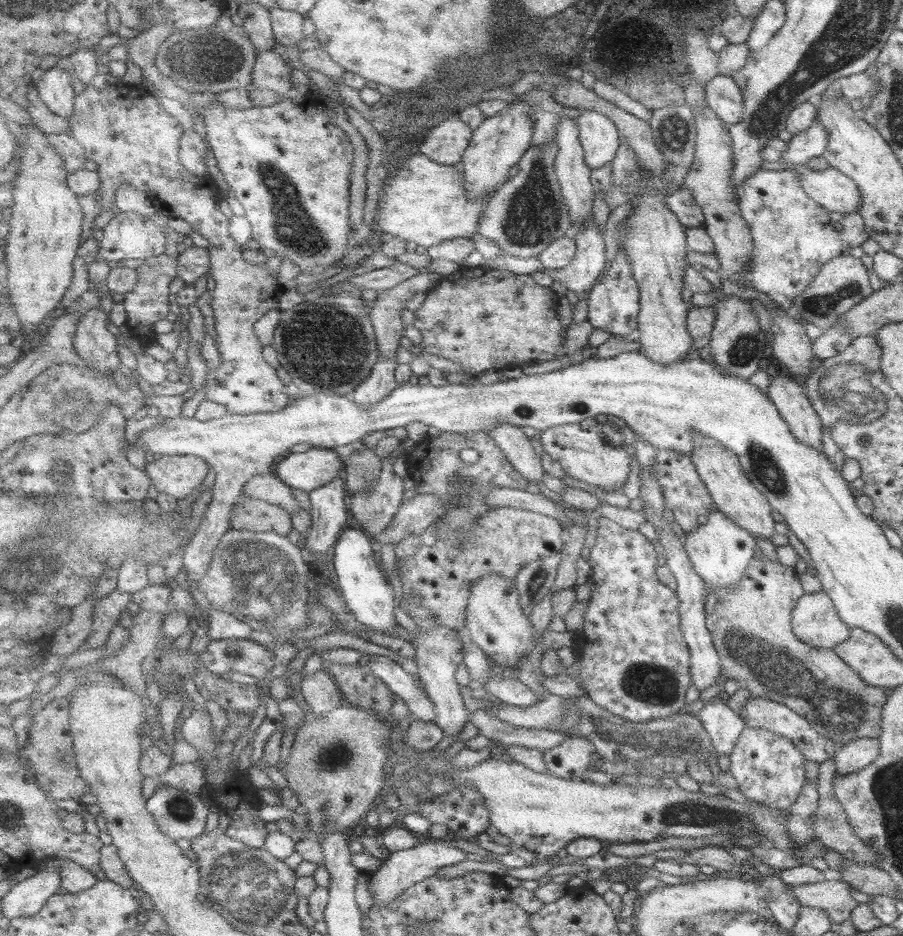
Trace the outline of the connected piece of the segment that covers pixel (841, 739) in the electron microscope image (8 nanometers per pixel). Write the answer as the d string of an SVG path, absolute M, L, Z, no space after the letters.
M764 556L761 559L751 558L736 586L706 590L705 624L718 656L720 674L736 680L740 688L747 688L751 697L784 704L803 716L817 735L829 739L836 747L853 739L879 737L882 721L880 712L886 699L883 689L865 684L831 649L807 646L792 633L790 614L797 599L804 594L792 567L771 562Z

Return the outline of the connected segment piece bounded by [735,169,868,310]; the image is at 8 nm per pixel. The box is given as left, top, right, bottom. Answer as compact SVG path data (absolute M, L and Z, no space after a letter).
M759 169L739 184L735 193L753 244L751 260L742 278L750 288L769 295L783 310L792 305L793 297L813 280L825 262L843 254L844 248L860 246L868 237L863 219L856 212L841 221L841 230L834 229L828 210L801 190L797 173L792 170Z

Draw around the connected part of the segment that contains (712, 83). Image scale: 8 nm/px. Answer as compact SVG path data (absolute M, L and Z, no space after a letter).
M715 75L704 85L704 102L726 125L741 122L742 94L730 76Z

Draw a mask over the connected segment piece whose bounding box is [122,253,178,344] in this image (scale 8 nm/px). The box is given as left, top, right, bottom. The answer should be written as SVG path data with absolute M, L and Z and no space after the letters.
M163 253L145 261L137 269L139 280L135 290L126 293L126 297L122 301L127 312L126 326L132 336L142 344L155 342L156 333L153 331L153 323L167 318L167 314L169 314L169 288L171 288L171 282L178 277L178 262L172 260L169 255Z

